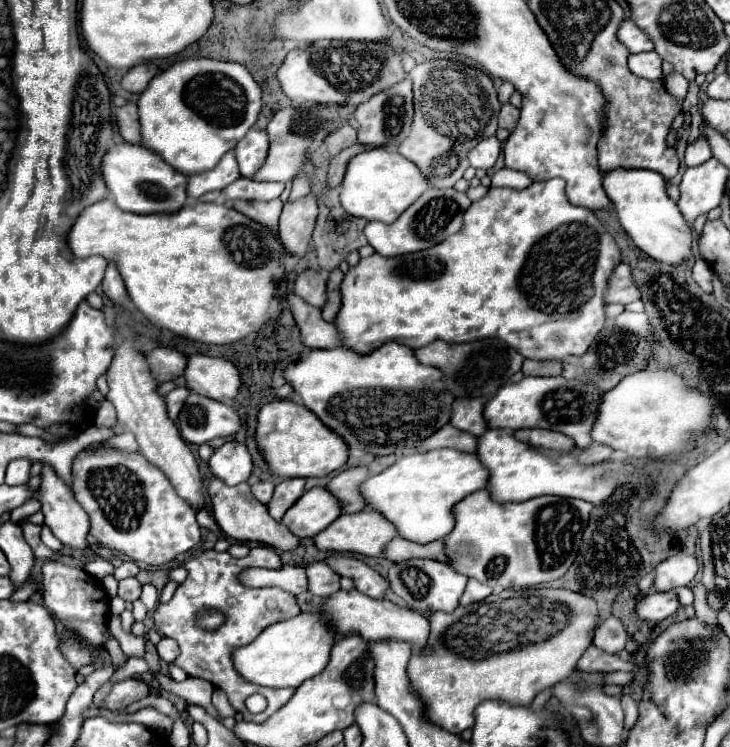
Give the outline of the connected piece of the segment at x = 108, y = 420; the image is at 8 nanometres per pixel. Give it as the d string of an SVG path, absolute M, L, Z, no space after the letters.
M104 401L102 407L94 415L94 423L98 427L112 427L114 421L116 421L116 411L114 411L114 407L112 407L110 401Z

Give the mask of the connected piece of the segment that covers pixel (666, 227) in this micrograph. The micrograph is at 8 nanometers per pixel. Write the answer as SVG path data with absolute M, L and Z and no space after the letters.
M614 169L602 175L604 191L618 215L620 225L632 237L636 247L662 263L682 263L692 255L692 231L680 209L666 193L666 181L660 173L648 169Z

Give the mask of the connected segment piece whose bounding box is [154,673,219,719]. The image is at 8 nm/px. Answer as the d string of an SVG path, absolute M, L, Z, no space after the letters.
M156 673L154 675L156 681L160 683L162 689L174 693L174 695L180 695L184 701L188 703L196 703L203 707L213 717L219 719L219 715L212 704L212 694L214 687L208 683L208 681L202 681L202 679L194 679L194 677L188 677L186 681L182 683L176 683L172 681L168 675L162 675L162 673Z

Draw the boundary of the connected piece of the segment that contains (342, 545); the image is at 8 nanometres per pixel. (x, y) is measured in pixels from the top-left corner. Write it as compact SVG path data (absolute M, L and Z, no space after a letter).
M364 509L354 515L340 515L314 537L314 543L322 551L352 551L376 557L394 537L394 525L384 515Z

